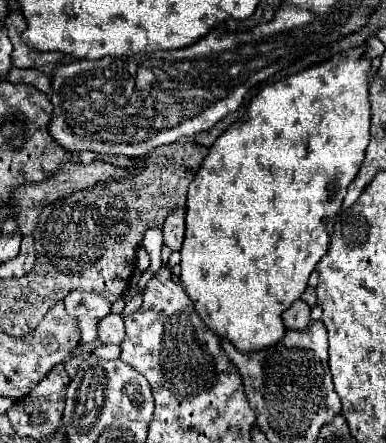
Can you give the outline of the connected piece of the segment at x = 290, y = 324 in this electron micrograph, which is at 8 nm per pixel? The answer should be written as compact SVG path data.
M295 301L289 309L285 309L285 313L281 313L281 319L285 323L287 329L305 329L311 323L311 307L303 301Z

